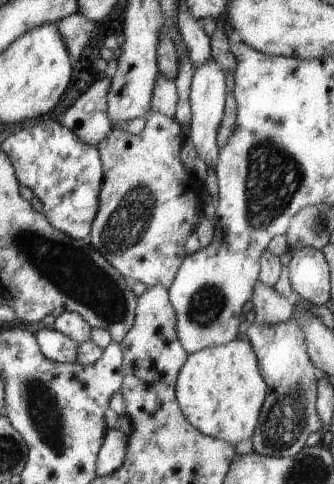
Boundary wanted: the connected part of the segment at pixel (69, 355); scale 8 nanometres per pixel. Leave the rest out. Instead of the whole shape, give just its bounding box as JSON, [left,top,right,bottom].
[36,327,80,363]

